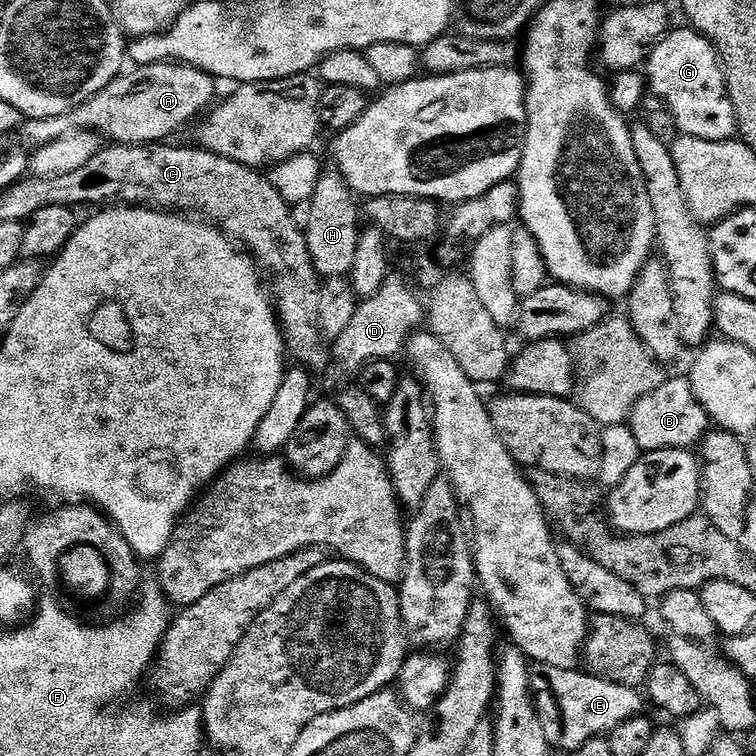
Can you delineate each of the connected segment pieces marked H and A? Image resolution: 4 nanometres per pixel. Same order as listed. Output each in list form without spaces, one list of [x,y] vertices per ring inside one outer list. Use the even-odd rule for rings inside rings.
[[[326,172],[321,175],[321,178],[317,182],[315,192],[313,192],[312,197],[310,199],[310,203],[308,206],[308,208],[310,208],[310,212],[308,214],[308,224],[306,223],[304,228],[305,236],[307,238],[307,248],[310,250],[310,254],[311,254],[312,265],[315,266],[316,272],[319,273],[321,277],[324,277],[324,278],[327,278],[327,277],[334,278],[338,276],[347,277],[352,273],[352,268],[355,263],[355,256],[357,254],[358,248],[360,247],[360,241],[358,241],[358,214],[360,218],[360,212],[359,212],[359,209],[357,212],[355,204],[352,203],[352,199],[354,198],[353,198],[351,189],[348,187],[348,185],[343,180],[343,177],[340,176],[339,173],[330,172],[330,174],[328,174],[328,172]]]
[[[164,61],[131,70],[130,74],[112,79],[98,94],[63,116],[28,120],[22,128],[25,138],[37,148],[54,141],[62,131],[83,130],[94,131],[117,144],[159,143],[213,103],[215,77],[191,64]]]

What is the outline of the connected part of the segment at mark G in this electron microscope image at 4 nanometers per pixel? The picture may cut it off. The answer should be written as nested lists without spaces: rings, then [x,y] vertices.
[[[683,26],[677,30],[669,31],[668,35],[648,53],[646,57],[646,80],[650,85],[651,91],[659,96],[661,100],[668,103],[668,108],[672,112],[672,116],[676,119],[676,127],[685,136],[693,136],[694,138],[702,138],[703,140],[731,140],[737,135],[738,129],[736,127],[736,111],[732,105],[732,99],[728,97],[728,85],[724,82],[724,70],[716,55],[716,49],[712,47],[712,43],[708,41],[705,36],[701,36],[699,32],[693,30],[691,27]]]

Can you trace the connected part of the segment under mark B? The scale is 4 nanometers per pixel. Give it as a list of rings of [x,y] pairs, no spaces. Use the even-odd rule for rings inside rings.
[[[689,377],[665,379],[662,386],[638,402],[628,419],[641,451],[664,448],[691,449],[699,445],[710,428],[710,417],[693,394]]]

